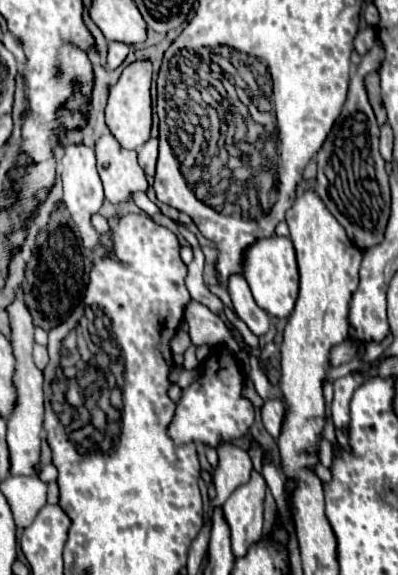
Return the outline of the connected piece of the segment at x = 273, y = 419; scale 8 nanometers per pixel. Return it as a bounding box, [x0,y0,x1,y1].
[260,400,286,438]

